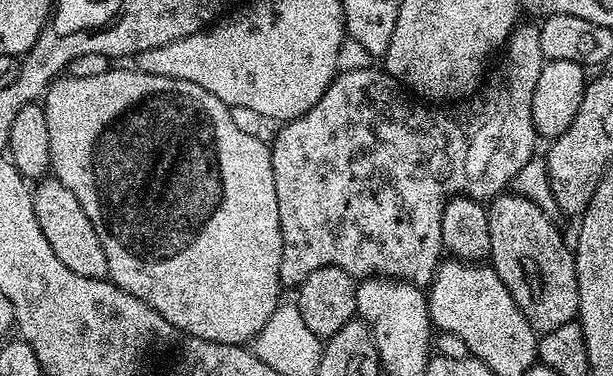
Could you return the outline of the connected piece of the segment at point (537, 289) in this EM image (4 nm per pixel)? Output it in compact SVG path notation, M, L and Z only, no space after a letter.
M496 195L487 207L489 217L490 266L505 281L505 289L517 301L517 309L536 333L546 333L576 322L579 313L579 286L575 257L569 243L555 228L554 218L521 195Z

